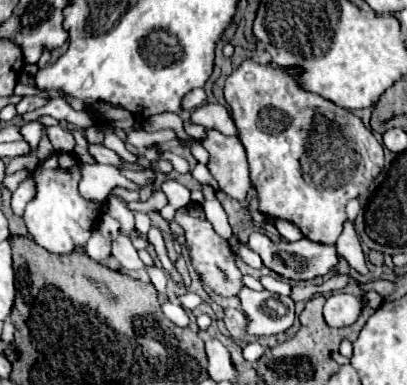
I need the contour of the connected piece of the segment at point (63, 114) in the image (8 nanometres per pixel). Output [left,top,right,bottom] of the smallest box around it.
[22,99,92,127]

